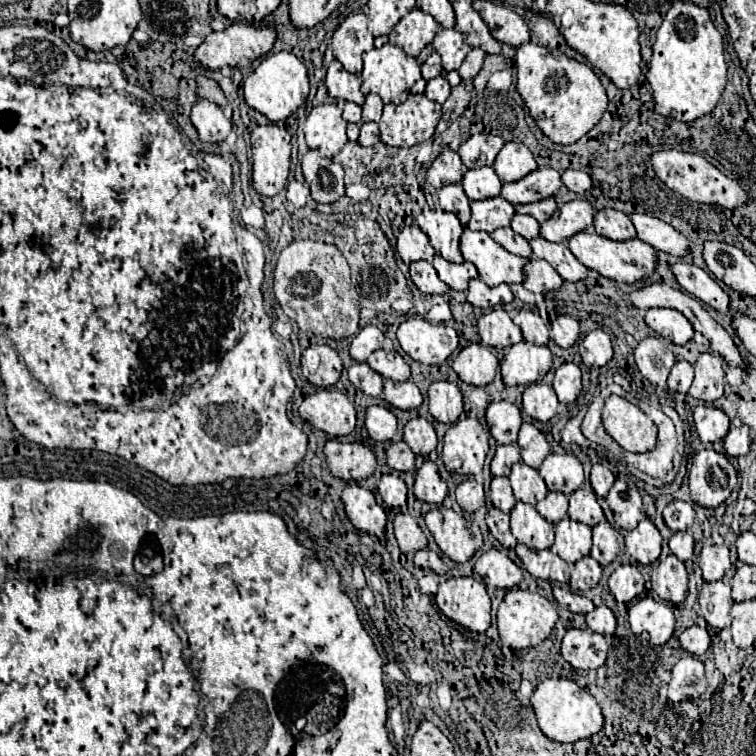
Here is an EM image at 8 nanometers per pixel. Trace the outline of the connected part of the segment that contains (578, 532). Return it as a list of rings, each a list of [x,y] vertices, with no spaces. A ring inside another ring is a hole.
[[[564,518],[556,524],[556,540],[552,544],[552,552],[558,554],[568,564],[574,564],[576,560],[590,554],[592,548],[592,528],[576,522],[572,518]]]

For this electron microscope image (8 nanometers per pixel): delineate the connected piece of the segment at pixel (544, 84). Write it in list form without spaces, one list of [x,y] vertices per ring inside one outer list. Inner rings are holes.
[[[524,42],[516,52],[516,90],[524,98],[530,114],[540,130],[556,144],[574,144],[588,134],[608,106],[606,90],[594,70],[560,50],[542,48],[534,42]]]

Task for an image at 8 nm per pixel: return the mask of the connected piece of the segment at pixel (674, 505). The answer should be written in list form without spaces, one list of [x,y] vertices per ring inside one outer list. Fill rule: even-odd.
[[[674,500],[664,508],[664,522],[672,532],[688,530],[694,522],[694,508],[688,502]]]

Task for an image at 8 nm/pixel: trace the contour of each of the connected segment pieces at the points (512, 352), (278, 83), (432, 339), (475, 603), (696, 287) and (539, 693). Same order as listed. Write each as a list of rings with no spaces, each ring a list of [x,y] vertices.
[[[518,342],[508,348],[500,362],[502,380],[508,386],[540,382],[552,366],[552,352],[548,346]]]
[[[278,52],[260,62],[260,66],[242,84],[244,100],[250,108],[264,114],[270,122],[280,122],[294,114],[308,98],[308,70],[292,52]]]
[[[410,318],[400,324],[396,338],[406,354],[420,364],[444,364],[458,348],[458,334],[450,326]]]
[[[470,576],[444,580],[434,600],[442,614],[472,632],[486,632],[490,626],[490,596],[486,586]]]
[[[678,260],[676,264],[670,266],[670,270],[672,270],[672,274],[676,276],[678,284],[680,284],[688,294],[700,298],[702,302],[710,304],[712,308],[716,308],[716,310],[720,310],[720,312],[728,310],[728,306],[730,306],[728,294],[726,294],[702,268]]]
[[[568,678],[542,680],[536,686],[530,702],[534,706],[540,730],[550,740],[556,740],[556,742],[576,742],[576,740],[588,738],[588,736],[596,734],[604,722],[598,702],[586,690],[582,690],[574,680],[568,680]]]

